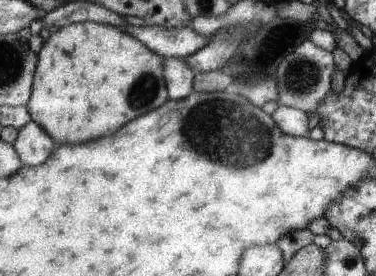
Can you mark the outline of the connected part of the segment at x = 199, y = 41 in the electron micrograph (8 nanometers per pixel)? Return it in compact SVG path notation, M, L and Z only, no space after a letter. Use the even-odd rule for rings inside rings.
M156 25L146 26L126 26L120 28L124 32L128 32L130 36L134 36L152 49L152 52L159 53L163 58L186 58L190 54L194 54L204 45L212 40L212 35L200 36L196 34L192 27L186 28L164 28Z

